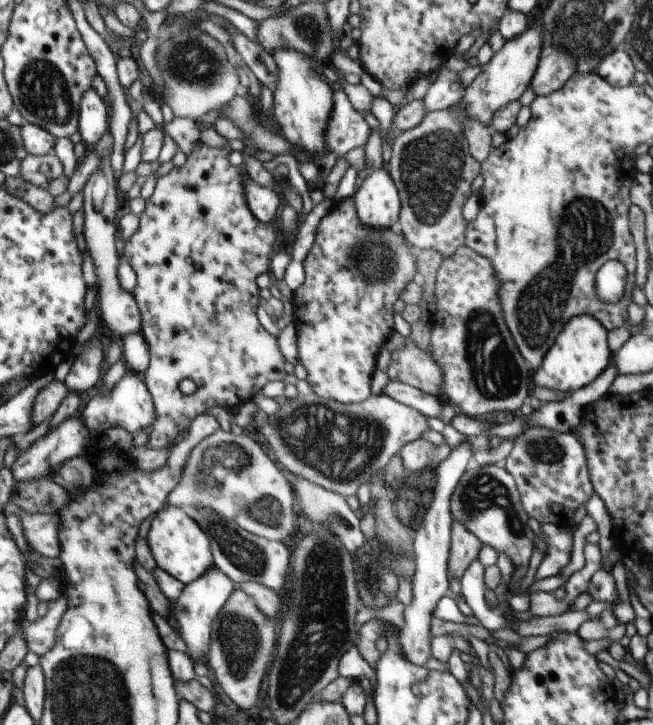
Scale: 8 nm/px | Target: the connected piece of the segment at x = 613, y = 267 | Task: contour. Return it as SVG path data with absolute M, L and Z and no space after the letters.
M609 260L596 272L595 294L606 304L614 304L622 298L626 284L626 268L622 262Z

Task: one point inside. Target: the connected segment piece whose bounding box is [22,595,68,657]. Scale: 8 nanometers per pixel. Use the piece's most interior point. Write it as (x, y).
(40, 635)

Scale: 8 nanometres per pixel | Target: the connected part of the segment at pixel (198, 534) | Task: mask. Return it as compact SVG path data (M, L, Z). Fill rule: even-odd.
M167 505L164 510L159 510L149 523L151 526L147 541L157 566L182 584L196 581L215 566L212 541L200 530L198 522L194 522L186 512L182 512L181 507Z

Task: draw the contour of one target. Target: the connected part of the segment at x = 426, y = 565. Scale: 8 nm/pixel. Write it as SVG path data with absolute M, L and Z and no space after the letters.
M462 442L460 446L451 449L451 453L440 464L434 466L436 471L436 484L432 490L432 502L428 504L426 512L420 520L420 525L415 529L414 537L414 578L412 578L412 604L405 606L400 629L398 644L406 660L412 664L424 665L431 654L430 620L436 603L440 598L448 594L448 559L451 547L451 526L453 516L450 501L452 493L464 473L467 471L468 460L473 455L474 449L468 442Z

